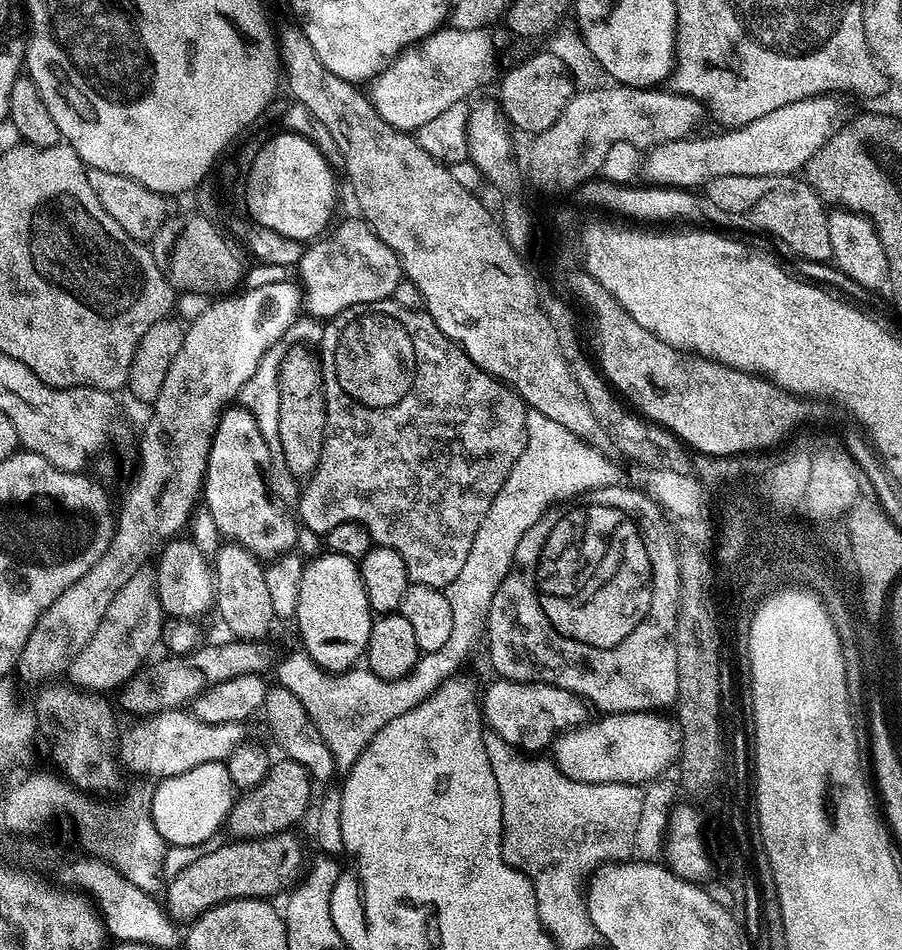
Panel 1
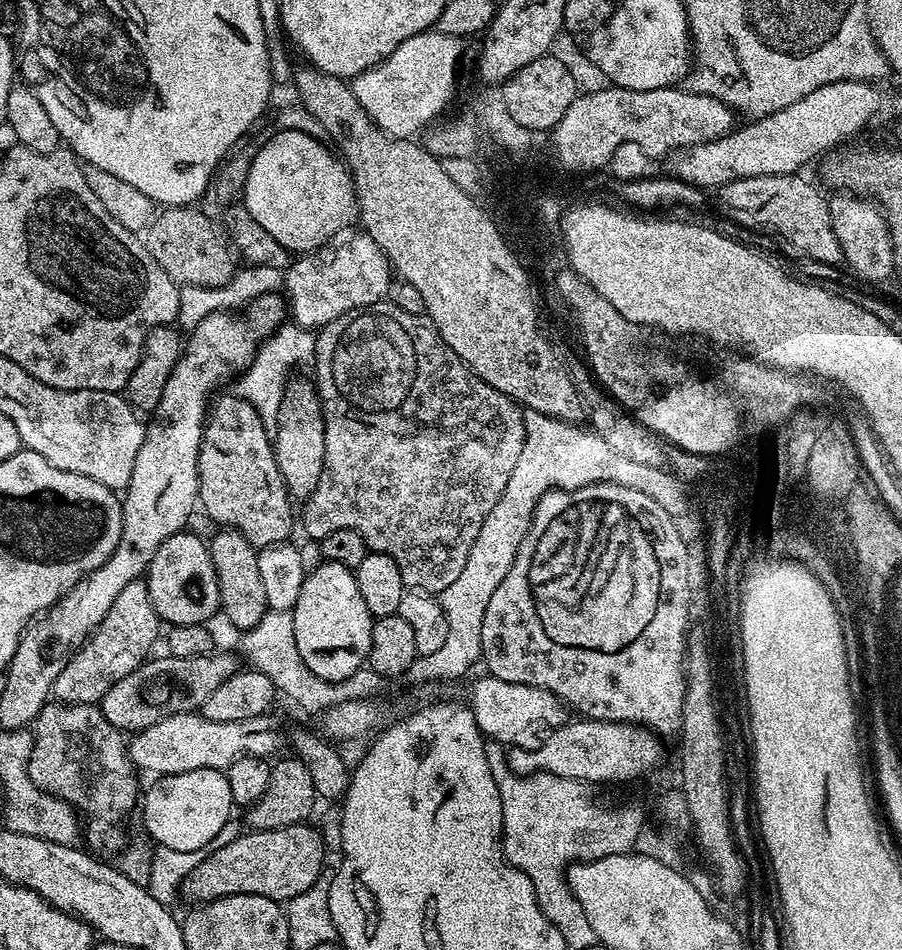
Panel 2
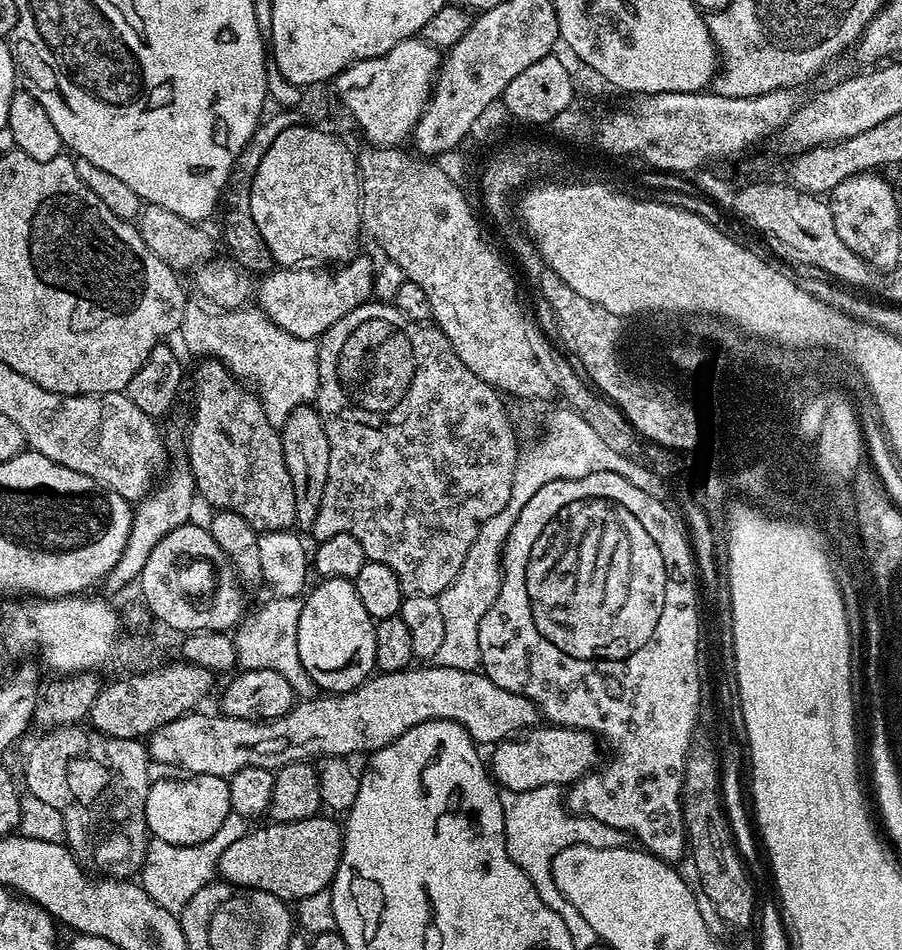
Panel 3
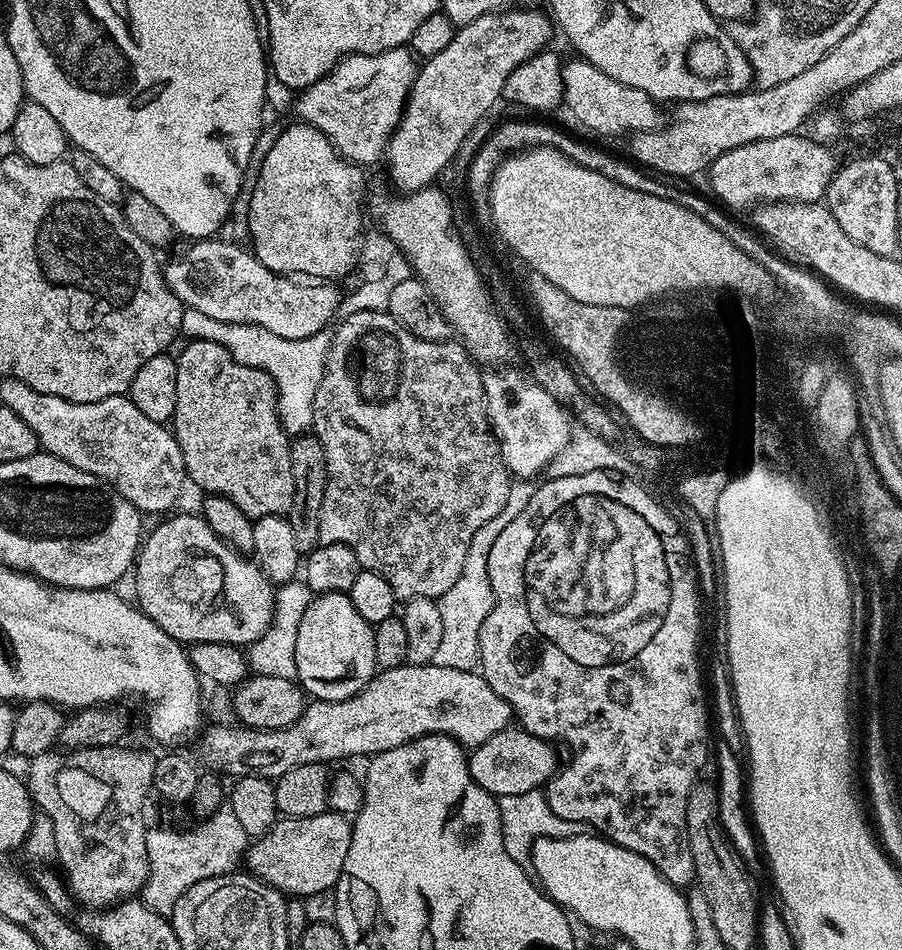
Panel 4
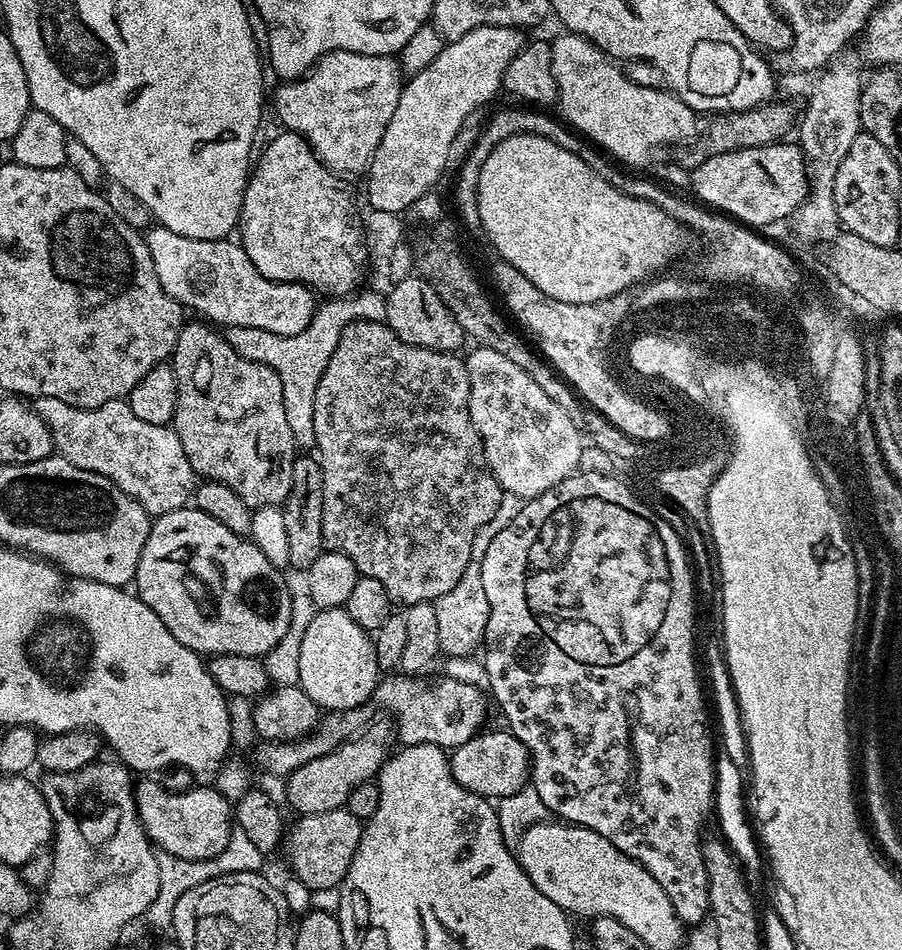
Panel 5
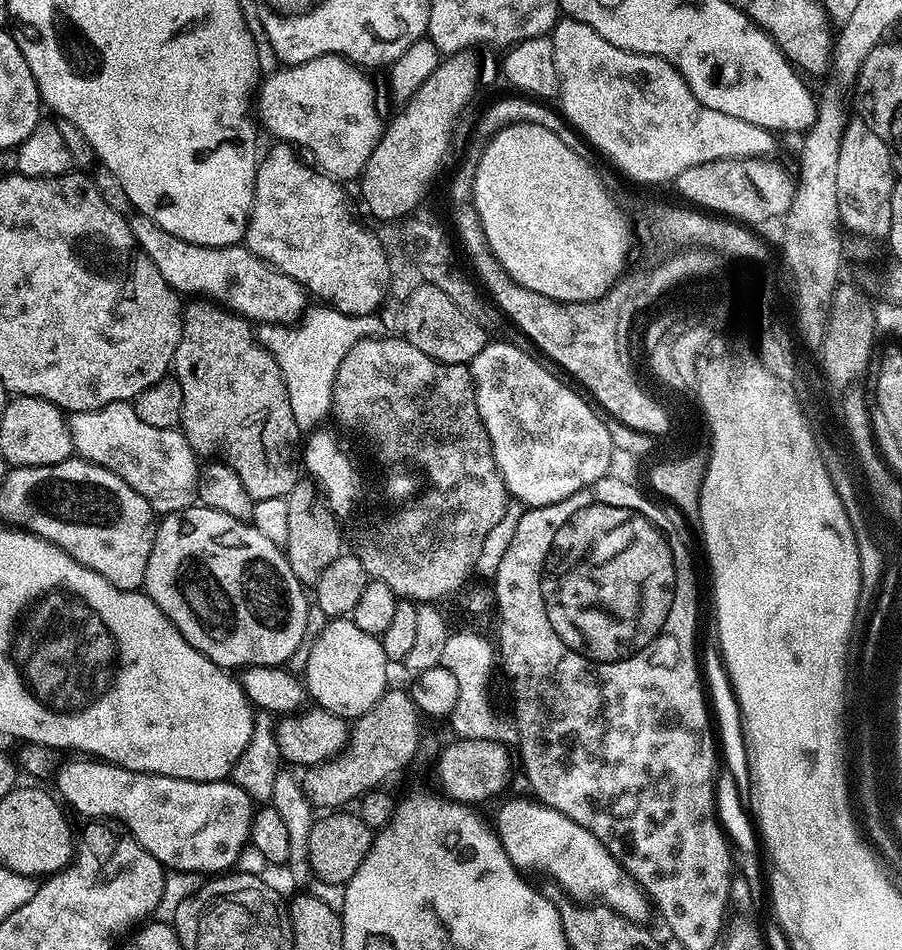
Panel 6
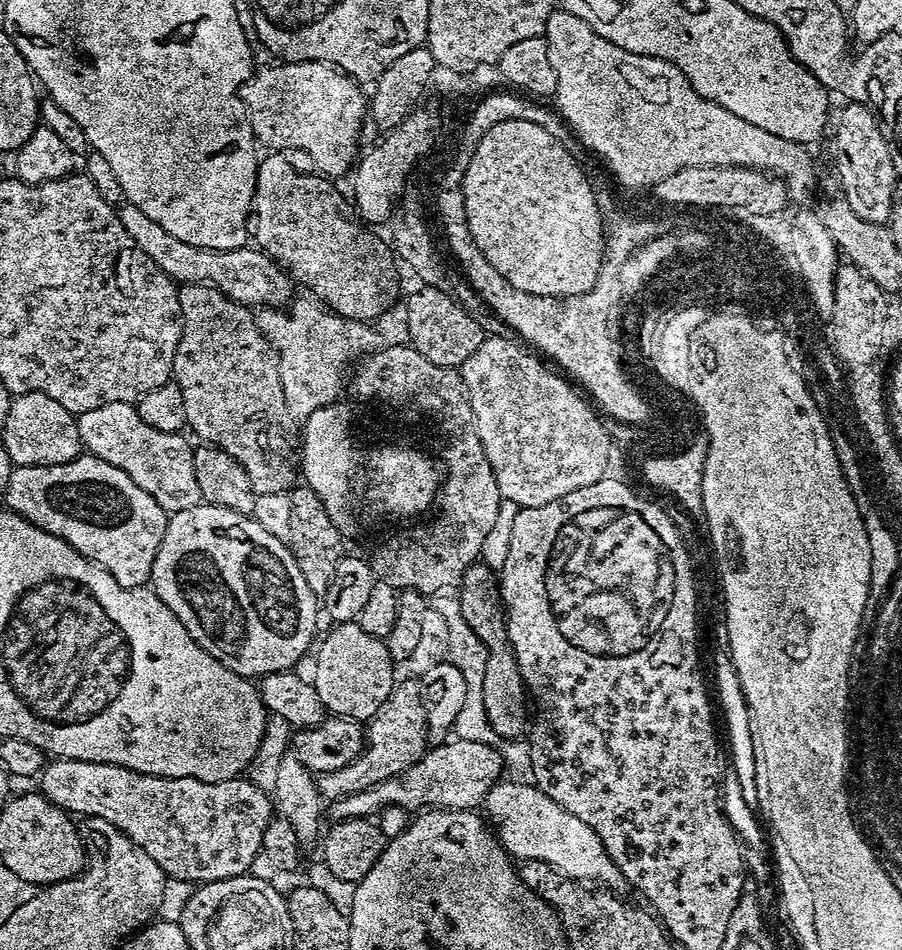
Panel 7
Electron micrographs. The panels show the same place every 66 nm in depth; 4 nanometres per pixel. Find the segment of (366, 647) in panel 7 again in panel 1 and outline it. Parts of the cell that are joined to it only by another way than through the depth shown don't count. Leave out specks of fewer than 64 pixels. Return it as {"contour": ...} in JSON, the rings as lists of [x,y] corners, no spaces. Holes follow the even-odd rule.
{"contour":[[[321,551],[321,556],[316,556],[305,563],[302,570],[302,580],[298,586],[298,606],[294,617],[294,625],[300,631],[300,640],[303,651],[307,652],[318,668],[326,673],[337,674],[347,671],[357,663],[356,660],[365,655],[366,645],[370,638],[370,630],[374,613],[368,607],[366,590],[360,577],[360,566],[357,561],[346,558],[342,554]]]}

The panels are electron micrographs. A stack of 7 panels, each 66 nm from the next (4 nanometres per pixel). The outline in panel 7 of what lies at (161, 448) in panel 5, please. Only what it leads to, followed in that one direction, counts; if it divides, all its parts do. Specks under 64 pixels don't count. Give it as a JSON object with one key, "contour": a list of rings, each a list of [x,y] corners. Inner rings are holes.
{"contour":[[[106,402],[106,406],[98,406],[98,410],[79,413],[76,425],[81,445],[91,455],[102,462],[110,462],[110,466],[118,466],[118,470],[126,473],[134,486],[142,486],[164,512],[190,510],[202,502],[194,470],[193,445],[188,445],[180,432],[163,432],[146,426],[136,404]]]}

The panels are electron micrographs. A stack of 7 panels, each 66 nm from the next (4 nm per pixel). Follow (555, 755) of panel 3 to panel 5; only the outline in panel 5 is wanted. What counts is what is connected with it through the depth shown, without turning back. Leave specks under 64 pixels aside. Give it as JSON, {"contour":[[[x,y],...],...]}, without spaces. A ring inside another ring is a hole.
{"contour":[[[481,730],[470,742],[462,742],[462,746],[451,749],[450,763],[452,776],[466,790],[485,798],[499,798],[514,794],[525,787],[530,780],[530,757],[526,746],[518,742],[511,732],[488,732]]]}

